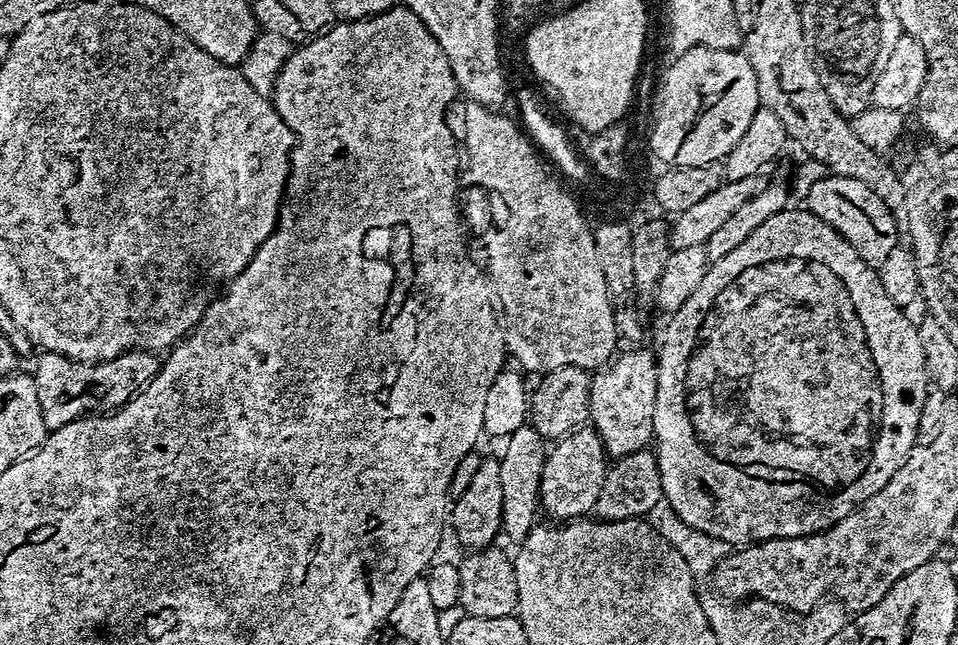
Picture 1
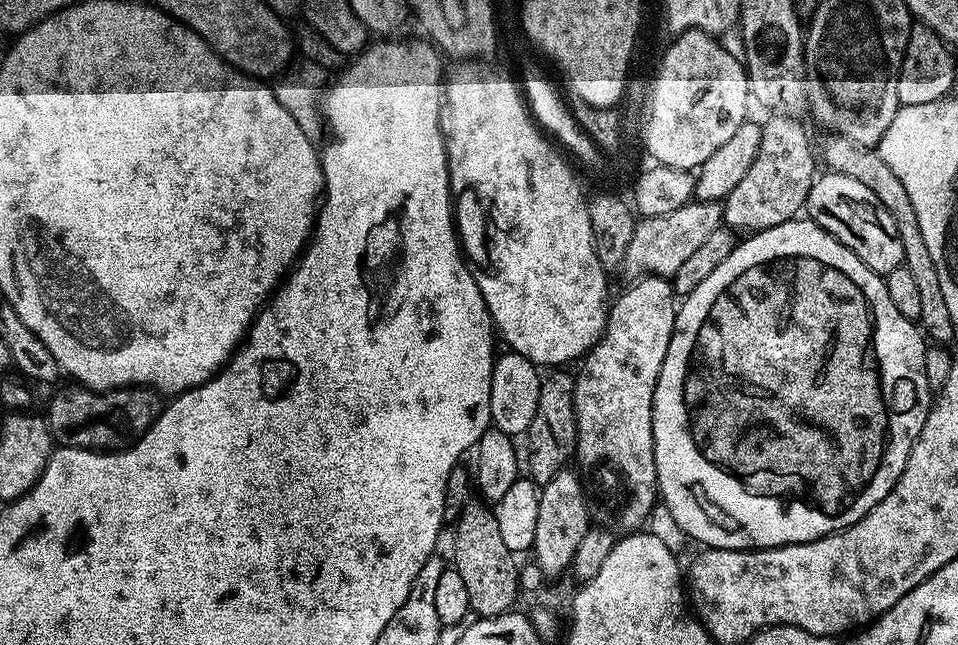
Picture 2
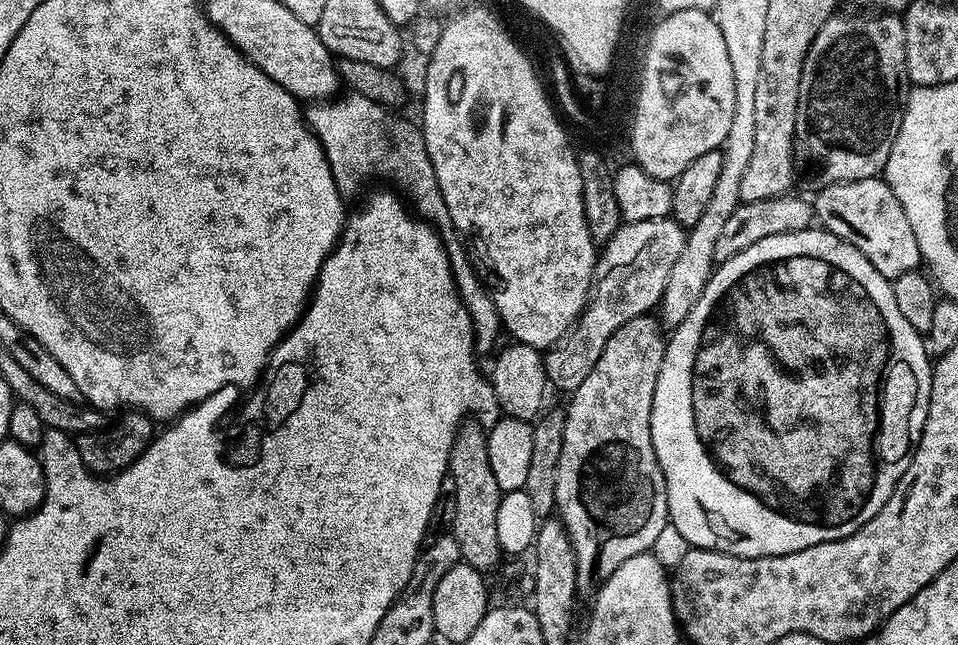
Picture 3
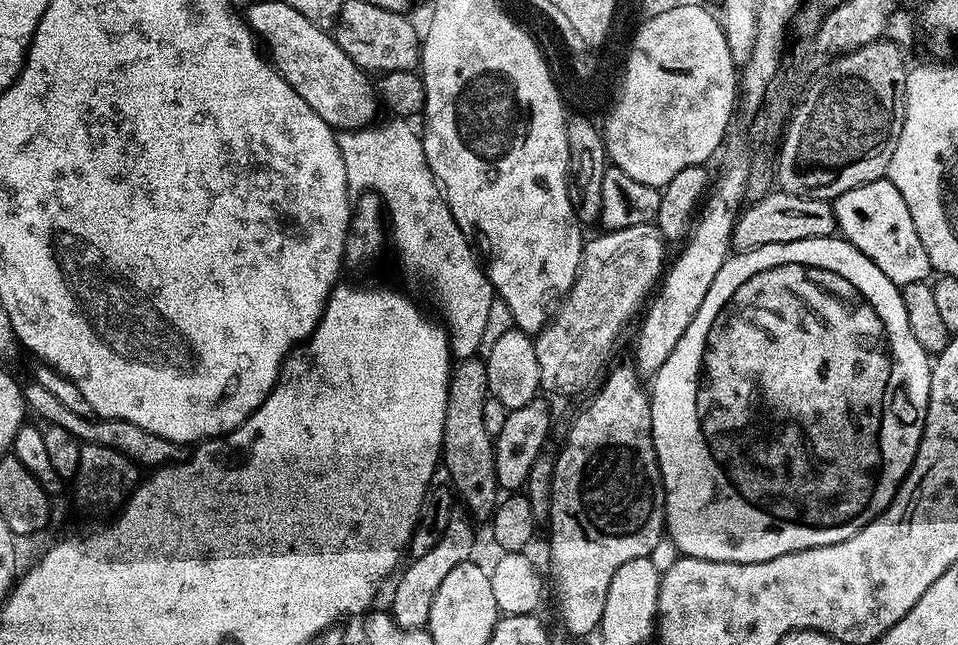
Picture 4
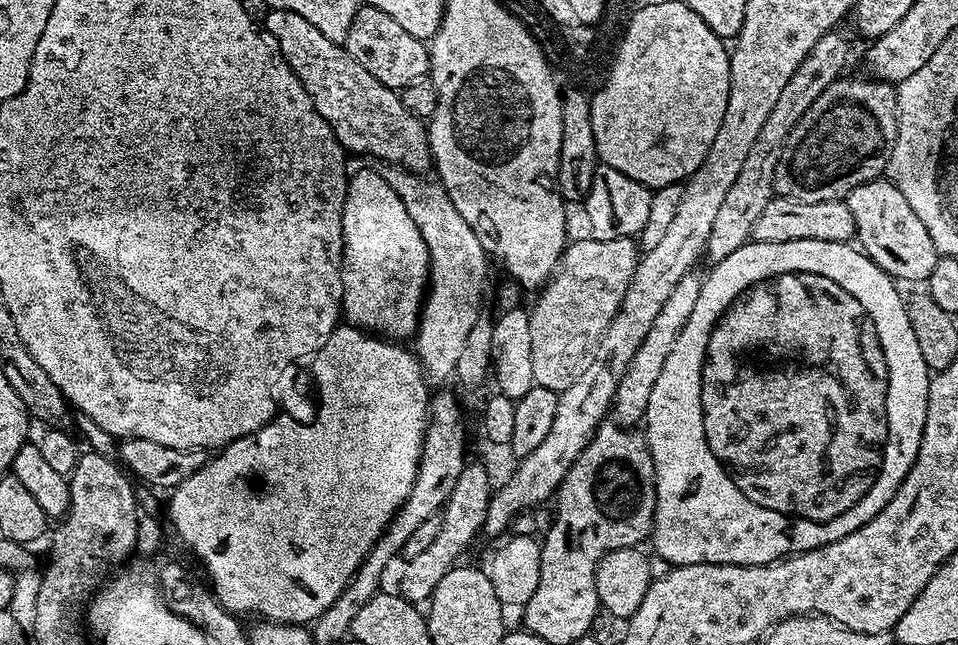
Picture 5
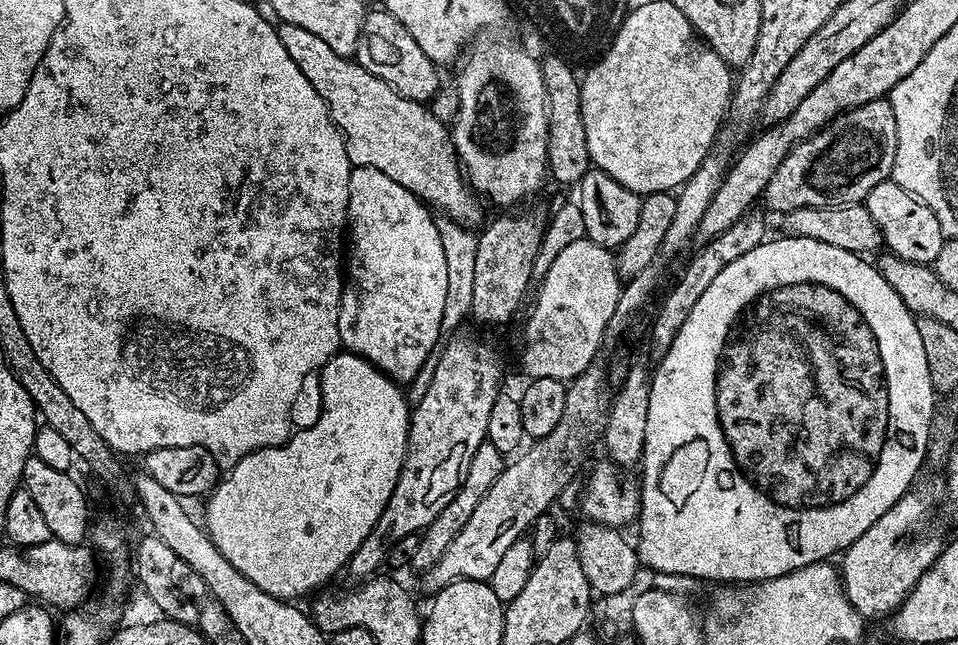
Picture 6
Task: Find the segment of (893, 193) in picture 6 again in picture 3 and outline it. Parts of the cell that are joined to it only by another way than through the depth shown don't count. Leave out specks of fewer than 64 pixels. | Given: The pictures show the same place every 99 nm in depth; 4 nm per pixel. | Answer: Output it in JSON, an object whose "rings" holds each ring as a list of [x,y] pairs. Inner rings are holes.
{"rings":[[[883,179],[842,180],[837,184],[825,183],[824,189],[814,199],[814,216],[827,231],[832,232],[846,243],[852,244],[869,260],[889,282],[898,279],[902,274],[915,272],[921,267],[920,247],[914,238],[914,230],[890,186]]]}

